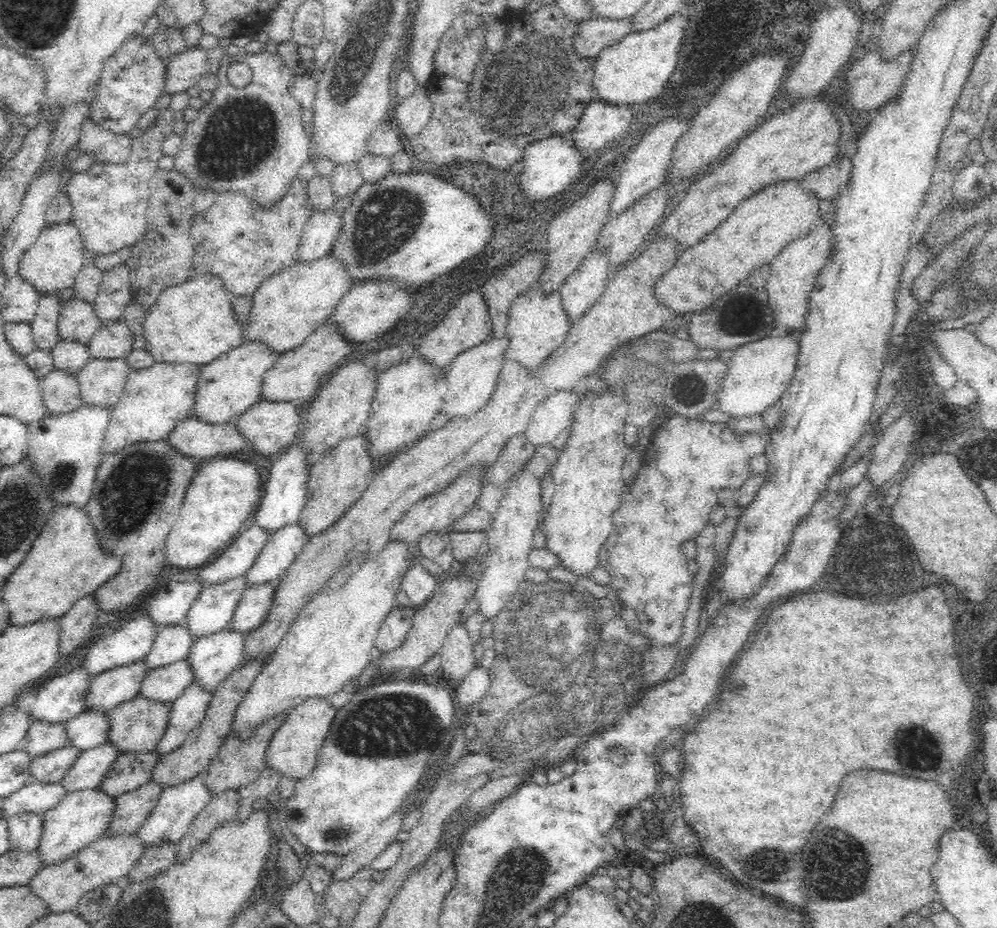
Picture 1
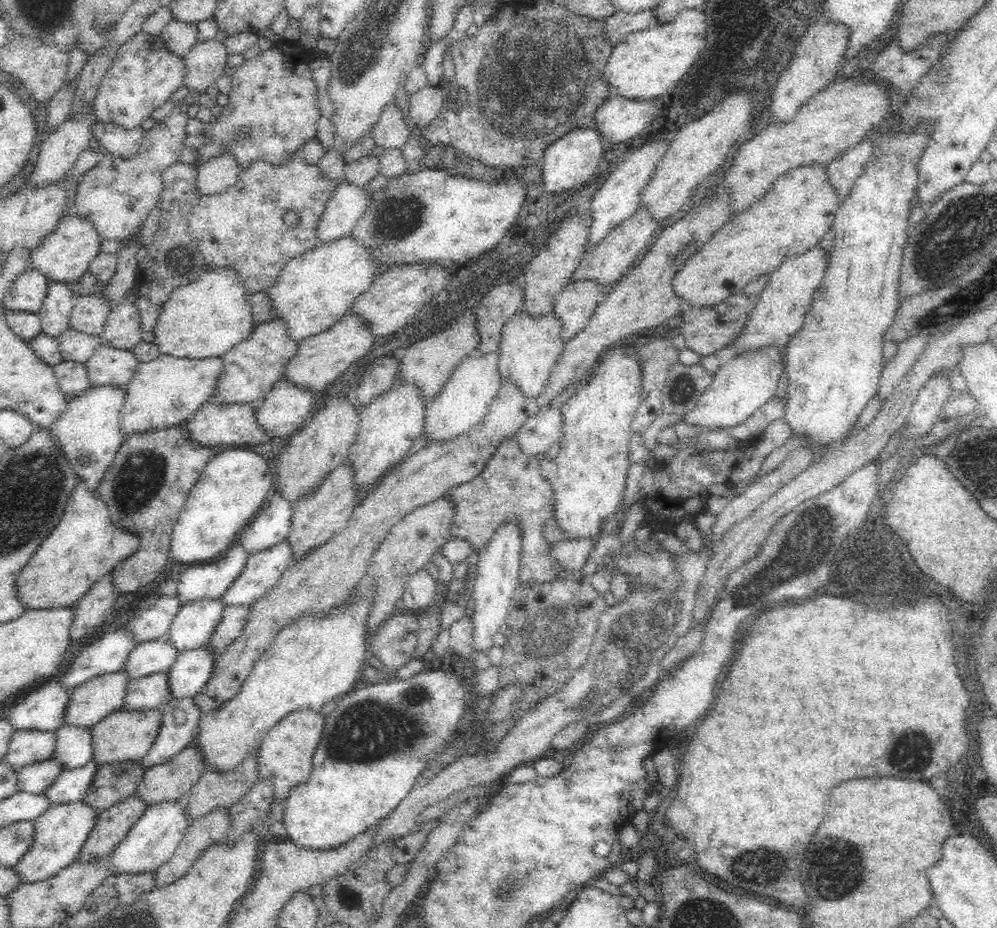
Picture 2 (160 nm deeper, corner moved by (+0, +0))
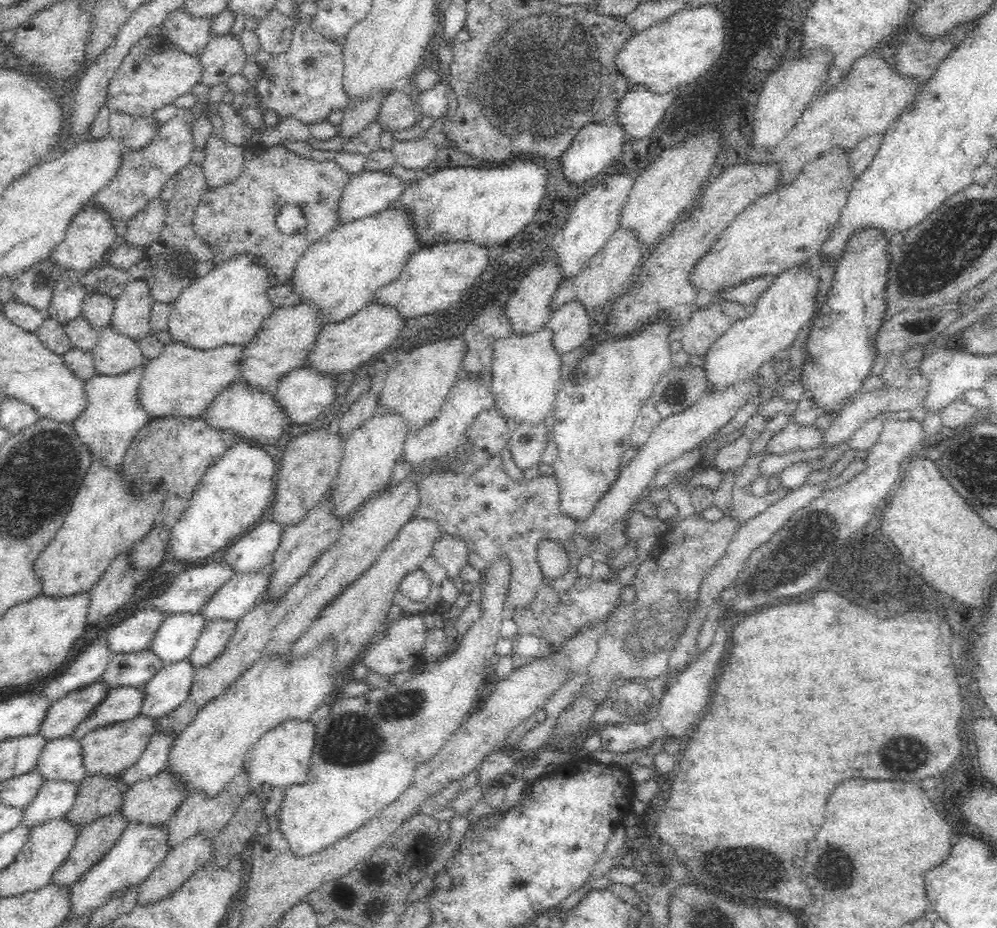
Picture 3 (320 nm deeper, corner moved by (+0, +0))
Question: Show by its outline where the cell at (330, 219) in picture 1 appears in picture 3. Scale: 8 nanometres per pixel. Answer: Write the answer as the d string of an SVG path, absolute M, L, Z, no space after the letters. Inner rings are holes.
M362 171L350 176L336 205L337 225L384 211L402 190L402 180L388 172Z

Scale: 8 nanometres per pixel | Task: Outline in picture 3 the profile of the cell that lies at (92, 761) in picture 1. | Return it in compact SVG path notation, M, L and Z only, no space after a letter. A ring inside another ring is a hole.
M46 779L35 800L26 807L22 823L31 826L52 817L64 817L72 810L79 792L76 781Z

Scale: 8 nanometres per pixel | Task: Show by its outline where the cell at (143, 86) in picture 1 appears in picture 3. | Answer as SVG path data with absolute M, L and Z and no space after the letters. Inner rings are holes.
M161 35L142 38L129 49L122 64L109 78L105 107L110 113L120 112L131 118L150 117L154 111L191 93L193 87L200 84L201 72L196 56L181 52Z

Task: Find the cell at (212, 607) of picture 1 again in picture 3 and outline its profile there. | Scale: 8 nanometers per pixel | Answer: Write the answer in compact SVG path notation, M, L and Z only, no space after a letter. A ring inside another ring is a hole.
M202 611L171 612L158 628L150 649L159 654L164 664L188 659L208 621Z

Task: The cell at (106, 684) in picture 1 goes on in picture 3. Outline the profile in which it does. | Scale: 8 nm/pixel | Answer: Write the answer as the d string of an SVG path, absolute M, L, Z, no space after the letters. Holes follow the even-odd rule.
M100 678L88 686L61 696L52 702L38 733L48 740L72 734L96 712L110 690L110 685Z

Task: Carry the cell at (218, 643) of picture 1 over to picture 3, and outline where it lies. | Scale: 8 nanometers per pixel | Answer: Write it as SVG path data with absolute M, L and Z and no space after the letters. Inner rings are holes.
M190 659L166 663L145 684L146 698L140 714L158 719L176 710L188 698L197 668Z

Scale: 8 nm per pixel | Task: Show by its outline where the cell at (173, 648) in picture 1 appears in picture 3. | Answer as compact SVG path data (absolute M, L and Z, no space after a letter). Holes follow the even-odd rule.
M152 649L128 654L115 654L101 677L110 688L120 685L145 685L164 666L162 658Z

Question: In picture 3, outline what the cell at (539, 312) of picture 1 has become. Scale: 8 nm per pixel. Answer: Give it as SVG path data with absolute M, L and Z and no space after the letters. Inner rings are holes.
M544 326L532 334L517 334L498 338L493 344L494 352L490 370L492 370L492 393L496 399L496 409L504 416L505 420L513 426L516 423L539 423L552 414L550 411L555 404L555 395L562 381L560 379L561 354L554 347L552 329Z

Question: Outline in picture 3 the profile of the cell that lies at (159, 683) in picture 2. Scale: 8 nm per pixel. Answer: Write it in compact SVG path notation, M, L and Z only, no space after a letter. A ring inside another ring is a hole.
M120 685L111 688L108 696L104 698L104 702L100 704L99 708L96 708L96 712L70 735L75 736L76 739L81 739L98 725L125 721L133 716L138 716L142 712L144 698L146 698L145 685L136 685L135 687Z

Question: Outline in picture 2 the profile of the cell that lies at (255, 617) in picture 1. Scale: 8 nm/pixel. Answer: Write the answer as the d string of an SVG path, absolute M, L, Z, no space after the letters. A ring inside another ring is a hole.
M227 604L222 612L222 620L212 632L211 640L208 643L221 654L228 645L235 642L244 630L246 622L250 618L249 604Z

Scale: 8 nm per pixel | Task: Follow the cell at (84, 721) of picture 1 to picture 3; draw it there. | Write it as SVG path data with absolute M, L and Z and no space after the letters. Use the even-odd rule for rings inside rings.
M72 735L50 739L44 746L36 769L44 775L44 780L80 782L87 775L80 739Z

